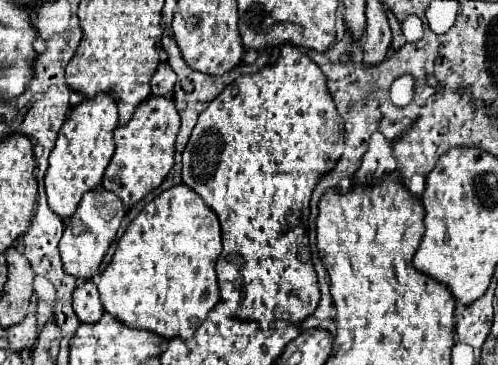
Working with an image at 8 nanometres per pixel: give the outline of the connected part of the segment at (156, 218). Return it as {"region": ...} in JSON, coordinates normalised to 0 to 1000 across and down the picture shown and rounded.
{"region":[[[351,507],[339,523],[327,523],[307,556],[291,562],[291,573],[263,605],[251,644],[239,655],[235,688],[195,775],[207,852],[255,896],[295,901],[335,934],[351,923],[376,934],[416,874],[416,858],[432,841],[432,830],[440,830],[440,786],[432,753],[432,715],[440,693],[444,622],[436,589],[376,507]]]}

